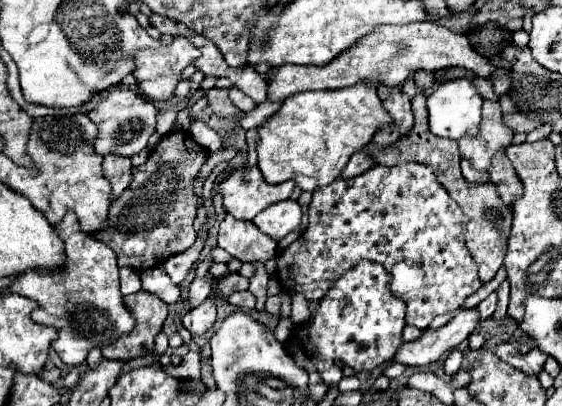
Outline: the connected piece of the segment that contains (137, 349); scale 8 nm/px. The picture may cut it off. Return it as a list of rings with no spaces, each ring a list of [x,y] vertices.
[[[145,290],[125,296],[123,302],[135,318],[135,328],[129,334],[123,334],[117,342],[105,346],[103,358],[131,360],[151,352],[153,340],[161,332],[167,318],[167,304],[159,296]]]

